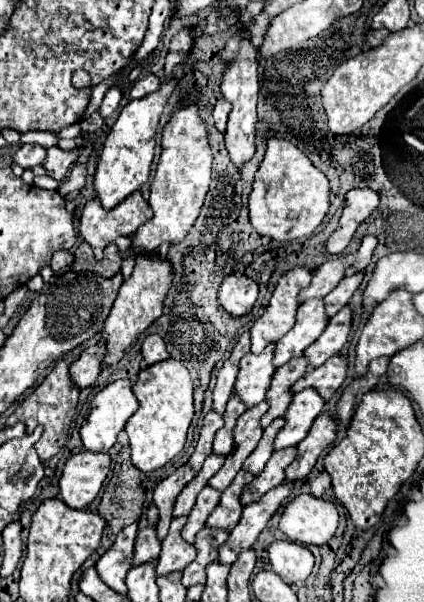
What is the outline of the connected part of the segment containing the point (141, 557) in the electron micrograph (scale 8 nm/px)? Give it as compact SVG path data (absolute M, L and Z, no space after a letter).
M151 505L147 511L145 511L145 519L139 527L139 533L137 533L137 541L135 541L135 555L133 555L133 565L141 565L141 563L147 563L151 559L157 559L159 557L159 551L161 551L161 541L157 539L157 507Z

